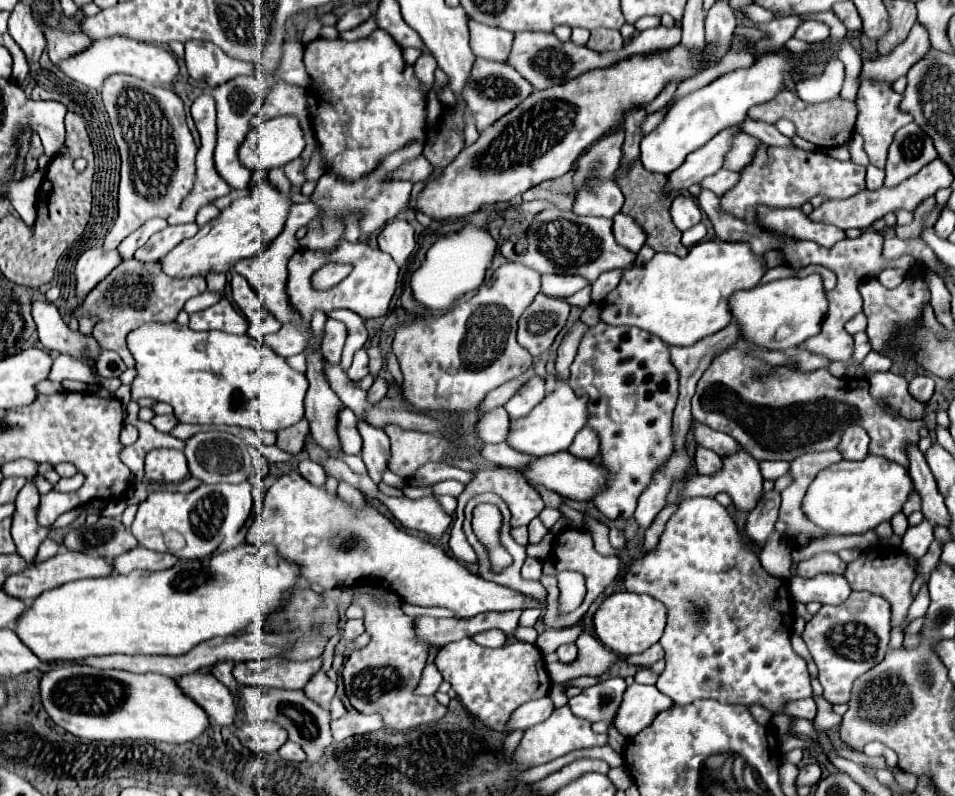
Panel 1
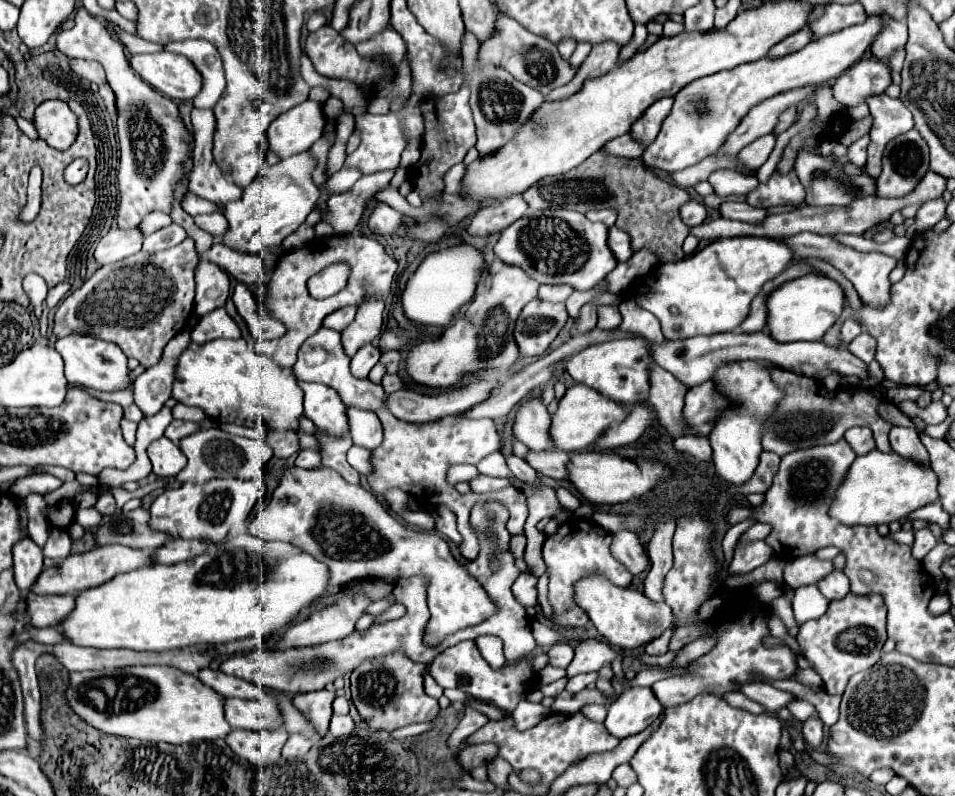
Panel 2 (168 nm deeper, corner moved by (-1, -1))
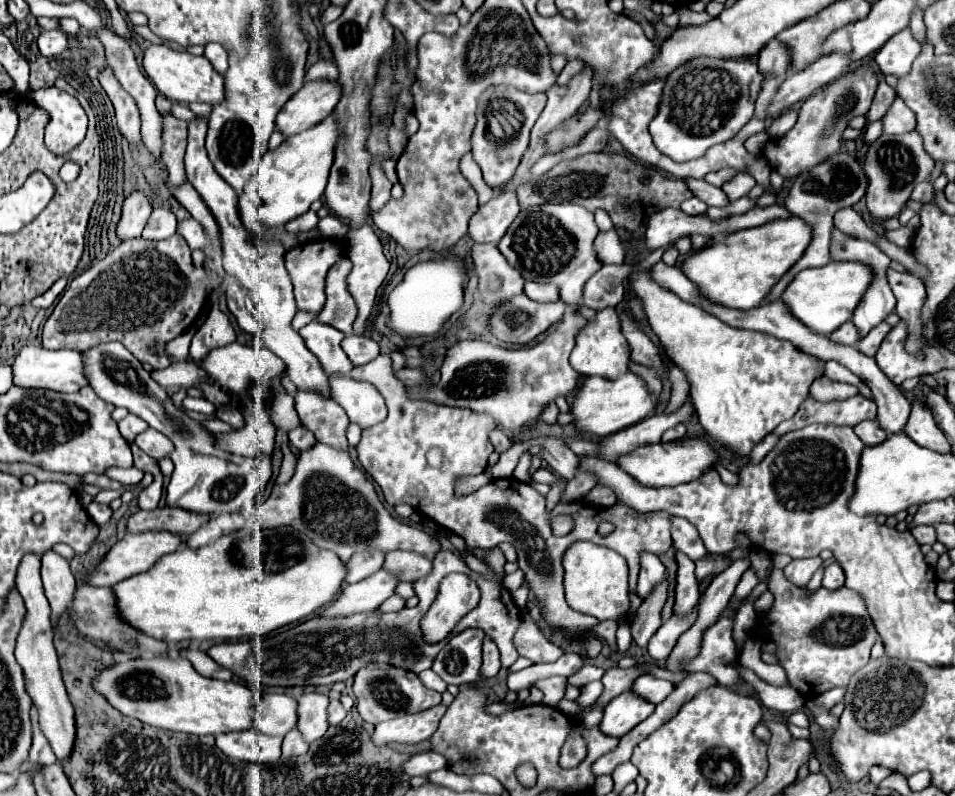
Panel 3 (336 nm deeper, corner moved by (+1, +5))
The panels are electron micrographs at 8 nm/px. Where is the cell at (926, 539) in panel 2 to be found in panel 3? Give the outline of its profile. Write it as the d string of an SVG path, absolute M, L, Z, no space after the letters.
M919 525L919 527L913 527L911 529L913 537L917 539L919 545L933 545L937 539L935 539L935 529L931 525Z

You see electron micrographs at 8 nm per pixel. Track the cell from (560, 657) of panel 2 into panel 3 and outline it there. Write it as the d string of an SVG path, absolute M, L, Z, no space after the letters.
M523 621L515 639L513 639L519 655L531 659L533 663L549 663L557 661L563 655L563 649L551 643L533 623Z

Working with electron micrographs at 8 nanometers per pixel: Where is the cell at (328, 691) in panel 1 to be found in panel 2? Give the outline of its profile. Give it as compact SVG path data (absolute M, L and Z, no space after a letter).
M311 691L311 693L299 693L293 697L293 705L309 719L313 733L323 737L329 729L329 719L333 715L331 703L335 699L335 693L329 691Z

